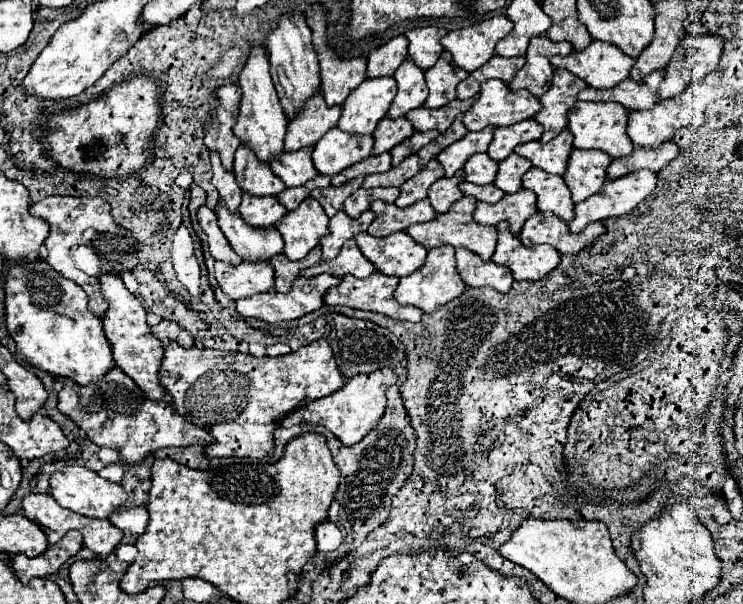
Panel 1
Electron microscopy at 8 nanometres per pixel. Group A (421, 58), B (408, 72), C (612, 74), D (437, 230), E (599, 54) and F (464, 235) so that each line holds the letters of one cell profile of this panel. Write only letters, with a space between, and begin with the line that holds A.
A
B
C E
D F

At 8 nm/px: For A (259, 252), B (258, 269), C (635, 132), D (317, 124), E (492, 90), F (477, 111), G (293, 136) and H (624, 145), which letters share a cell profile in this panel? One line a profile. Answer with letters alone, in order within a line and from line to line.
A
B
C
D G
E F
H

